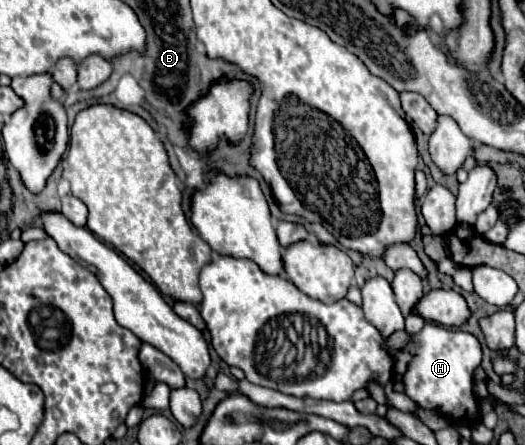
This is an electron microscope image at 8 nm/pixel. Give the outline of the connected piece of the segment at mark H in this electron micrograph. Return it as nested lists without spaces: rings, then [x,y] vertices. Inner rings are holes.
[[[426,322],[417,335],[409,335],[409,341],[401,351],[411,355],[407,371],[403,373],[405,395],[419,407],[439,411],[453,425],[473,427],[479,423],[479,399],[473,391],[473,373],[481,363],[479,341],[461,329],[447,329],[437,323]]]

